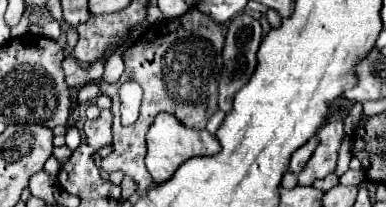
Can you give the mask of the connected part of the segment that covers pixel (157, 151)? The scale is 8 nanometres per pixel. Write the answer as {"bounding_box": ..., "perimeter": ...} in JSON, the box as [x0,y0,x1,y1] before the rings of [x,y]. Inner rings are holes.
{"bounding_box":[146,114,220,184],"perimeter":[[[160,114],[154,120],[154,126],[148,130],[148,154],[146,168],[154,180],[154,184],[162,184],[174,176],[174,172],[190,158],[196,156],[214,156],[220,152],[220,142],[208,130],[186,130],[172,114]]]}

